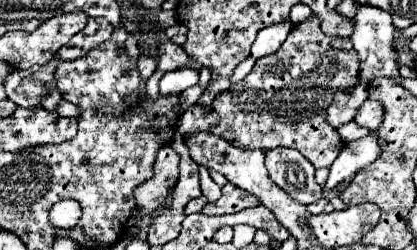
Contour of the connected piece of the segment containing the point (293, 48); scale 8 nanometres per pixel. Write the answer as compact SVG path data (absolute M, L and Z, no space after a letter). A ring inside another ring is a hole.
M310 17L304 23L296 25L288 39L280 45L280 49L272 55L260 57L254 65L254 69L246 75L242 81L244 91L234 91L232 87L224 93L218 93L218 97L212 101L210 107L192 105L176 123L176 131L182 135L194 133L200 127L212 129L214 133L220 133L220 137L228 141L236 141L236 145L244 145L248 149L274 149L274 147L292 147L298 149L316 169L318 167L330 167L332 161L338 157L340 149L344 147L340 135L326 123L326 109L332 103L334 95L338 91L352 91L360 75L360 57L346 37L330 37L320 29L320 19Z

